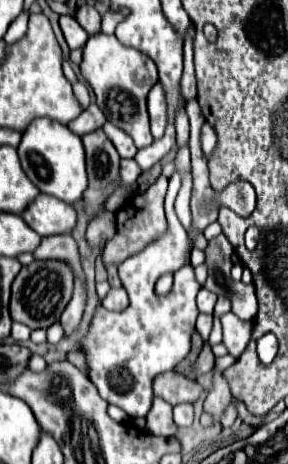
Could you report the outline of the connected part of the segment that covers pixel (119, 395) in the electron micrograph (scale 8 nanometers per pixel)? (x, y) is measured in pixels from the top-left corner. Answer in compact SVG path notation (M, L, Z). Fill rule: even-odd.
M174 173L170 177L164 201L168 233L164 233L164 237L158 237L152 245L126 259L118 267L122 285L130 297L128 309L122 313L110 313L104 307L98 307L90 331L82 339L82 349L88 357L90 379L94 381L100 397L104 397L112 405L118 405L134 419L146 417L152 409L152 379L158 373L174 369L188 357L190 339L197 319L196 296L201 286L193 279L195 274L192 265L186 265L190 239L174 211L174 201L180 187L182 175ZM164 273L174 273L174 287L166 297L158 297L155 284Z

